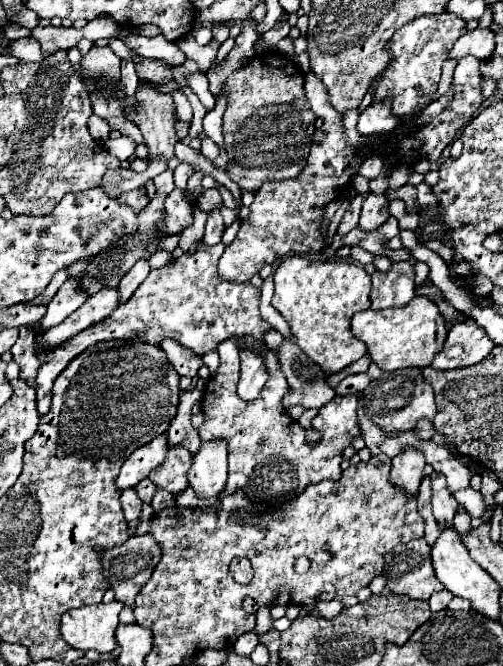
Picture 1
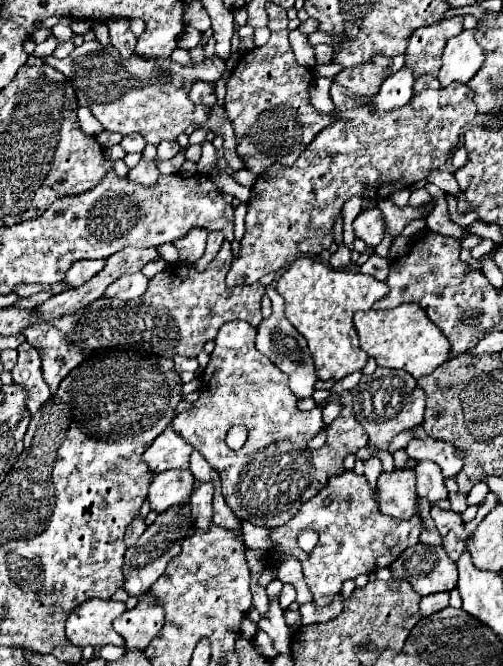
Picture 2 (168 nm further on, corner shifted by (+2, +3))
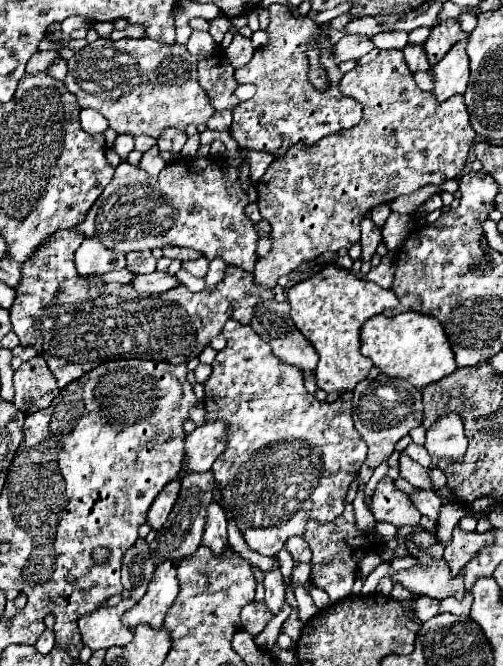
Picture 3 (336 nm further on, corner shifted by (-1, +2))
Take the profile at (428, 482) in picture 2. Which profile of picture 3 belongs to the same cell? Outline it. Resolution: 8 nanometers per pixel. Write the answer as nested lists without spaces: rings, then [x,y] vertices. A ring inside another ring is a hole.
[[[400,453],[400,459],[398,459],[398,471],[400,471],[400,477],[404,477],[412,487],[416,489],[432,489],[430,485],[430,477],[428,477],[428,469],[424,469],[422,465],[418,465],[416,461],[412,461],[408,455]]]

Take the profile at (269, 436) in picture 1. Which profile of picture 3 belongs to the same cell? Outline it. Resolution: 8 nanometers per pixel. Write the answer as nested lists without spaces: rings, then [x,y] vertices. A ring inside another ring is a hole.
[[[230,319],[222,335],[228,339],[228,345],[212,363],[212,375],[204,385],[204,403],[210,421],[222,419],[230,425],[230,431],[228,447],[216,459],[212,471],[222,491],[224,505],[236,521],[246,545],[260,555],[278,555],[290,537],[304,535],[308,519],[328,523],[340,517],[350,483],[356,479],[366,459],[366,445],[352,423],[352,393],[340,395],[334,403],[318,401],[306,391],[304,373],[280,361],[272,353],[272,347],[262,341],[250,325]]]

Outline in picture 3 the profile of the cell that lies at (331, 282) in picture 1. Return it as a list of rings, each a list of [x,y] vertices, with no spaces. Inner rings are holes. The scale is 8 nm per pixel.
[[[328,265],[320,273],[290,287],[288,303],[292,305],[290,317],[294,325],[320,355],[314,369],[316,385],[326,393],[346,393],[366,379],[372,367],[372,361],[360,353],[360,327],[366,319],[396,307],[398,297],[392,289],[382,289],[376,283],[354,277],[342,267]]]

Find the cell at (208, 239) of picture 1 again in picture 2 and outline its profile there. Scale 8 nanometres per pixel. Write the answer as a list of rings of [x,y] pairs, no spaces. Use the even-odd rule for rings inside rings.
[[[209,232],[205,254],[201,256],[201,260],[197,260],[197,262],[195,262],[197,270],[205,270],[205,268],[207,268],[207,264],[209,264],[209,262],[213,260],[213,256],[219,252],[221,242],[223,242],[223,232]]]

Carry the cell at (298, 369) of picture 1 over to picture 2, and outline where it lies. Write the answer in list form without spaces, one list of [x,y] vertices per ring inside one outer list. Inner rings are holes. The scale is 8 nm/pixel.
[[[265,286],[265,292],[271,298],[273,314],[267,320],[261,320],[261,324],[257,326],[257,350],[263,352],[277,368],[281,368],[289,376],[289,388],[299,400],[311,398],[313,392],[315,392],[317,374],[315,374],[315,364],[313,364],[313,356],[311,356],[311,352],[307,348],[307,342],[291,326],[291,322],[285,318],[285,314],[283,314],[283,298],[275,292],[275,286]]]

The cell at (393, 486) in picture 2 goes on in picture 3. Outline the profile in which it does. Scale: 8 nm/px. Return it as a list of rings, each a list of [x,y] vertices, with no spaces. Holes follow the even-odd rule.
[[[384,477],[372,497],[370,511],[376,521],[392,523],[396,527],[416,527],[422,519],[420,511],[414,507],[410,497],[394,487],[390,477]]]

